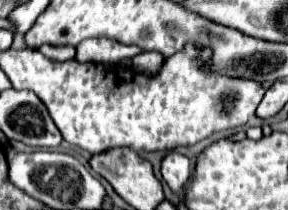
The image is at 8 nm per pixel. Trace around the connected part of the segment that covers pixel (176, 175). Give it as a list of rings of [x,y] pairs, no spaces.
[[[168,152],[164,158],[162,158],[162,164],[160,164],[160,172],[162,172],[162,178],[166,180],[166,184],[176,192],[180,194],[184,184],[188,182],[188,176],[190,176],[190,160],[178,152]]]

